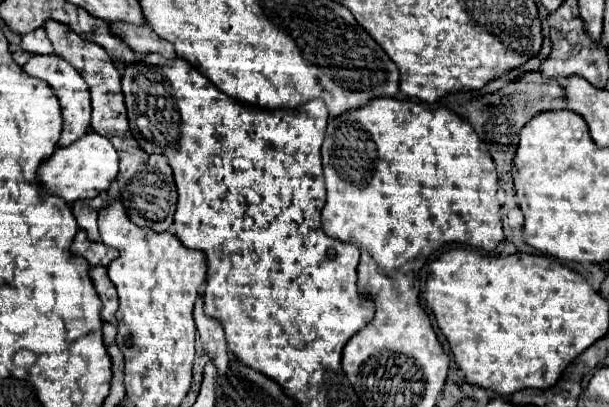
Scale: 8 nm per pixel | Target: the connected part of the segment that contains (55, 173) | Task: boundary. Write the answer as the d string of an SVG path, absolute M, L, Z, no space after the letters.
M87 132L77 142L73 142L67 148L57 148L47 160L43 160L39 168L39 182L47 192L53 192L55 196L65 198L67 204L73 204L77 200L89 200L95 198L99 192L107 190L117 176L119 170L119 156L109 138L99 136L97 132Z

